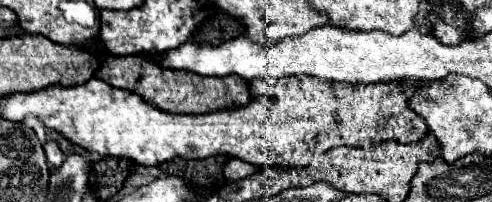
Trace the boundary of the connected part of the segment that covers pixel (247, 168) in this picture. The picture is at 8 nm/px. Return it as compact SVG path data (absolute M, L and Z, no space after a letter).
M230 159L230 161L226 163L226 179L230 179L230 181L238 181L238 179L242 179L242 177L248 177L248 175L256 173L256 171L258 171L258 169L256 169L254 165L242 163L240 159Z

